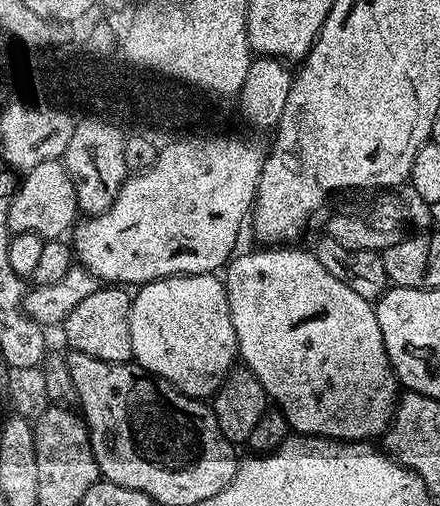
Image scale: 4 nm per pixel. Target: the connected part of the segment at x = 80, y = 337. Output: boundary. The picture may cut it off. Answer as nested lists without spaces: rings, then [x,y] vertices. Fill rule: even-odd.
[[[102,285],[93,291],[68,313],[64,330],[69,345],[75,351],[83,351],[100,361],[128,363],[132,359],[132,332],[128,330],[131,292],[122,285]]]

